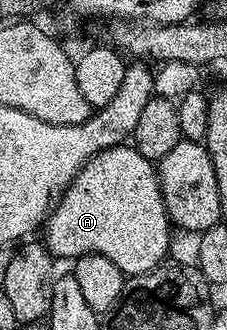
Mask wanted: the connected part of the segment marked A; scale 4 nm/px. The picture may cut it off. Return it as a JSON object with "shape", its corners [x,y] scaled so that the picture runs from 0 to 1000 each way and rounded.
{"shape":[[[573,433],[441,458],[357,512],[326,552],[233,624],[194,673],[198,694],[194,739],[242,782],[339,785],[374,767],[458,773],[458,785],[493,785],[493,797],[511,797],[511,809],[529,809],[529,821],[559,839],[595,839],[696,812],[736,788],[758,685],[722,627],[683,491],[639,479]]]}

